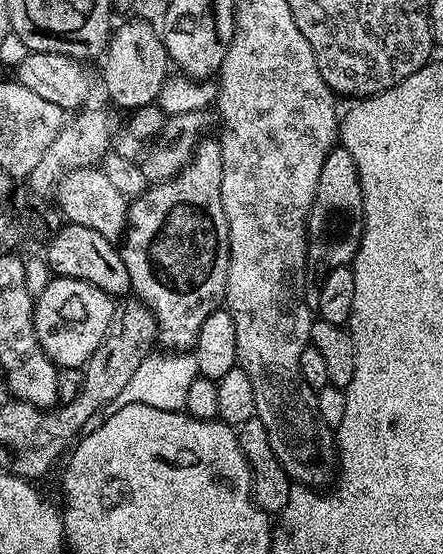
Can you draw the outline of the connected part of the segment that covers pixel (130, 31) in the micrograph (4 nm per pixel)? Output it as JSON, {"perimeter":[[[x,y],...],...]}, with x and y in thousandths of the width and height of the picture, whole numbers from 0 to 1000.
{"perimeter":[[[293,34],[255,51],[235,94],[237,106],[230,150],[239,155],[239,171],[262,191],[293,193],[291,197],[341,191],[354,181],[377,135],[388,128],[388,112],[359,51],[348,51],[321,34]]]}

